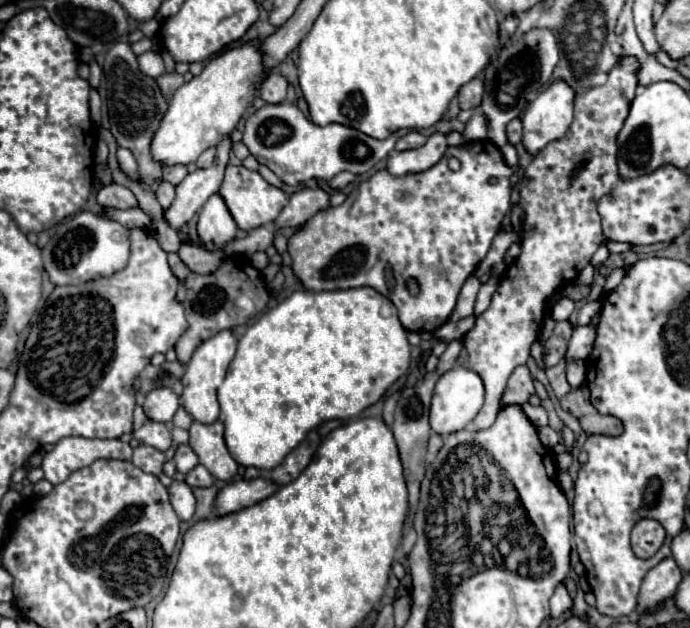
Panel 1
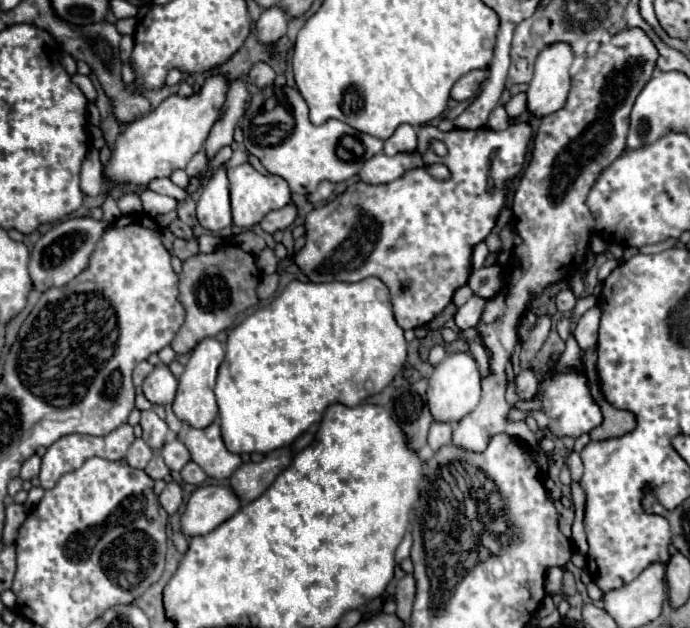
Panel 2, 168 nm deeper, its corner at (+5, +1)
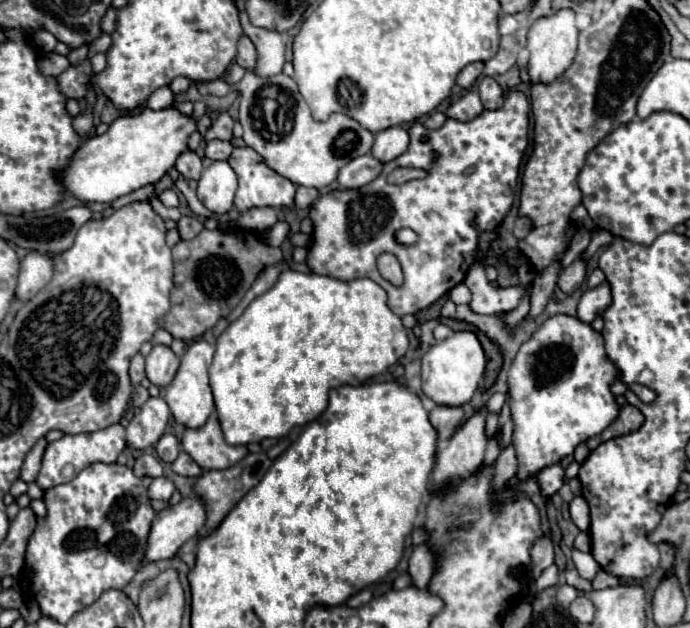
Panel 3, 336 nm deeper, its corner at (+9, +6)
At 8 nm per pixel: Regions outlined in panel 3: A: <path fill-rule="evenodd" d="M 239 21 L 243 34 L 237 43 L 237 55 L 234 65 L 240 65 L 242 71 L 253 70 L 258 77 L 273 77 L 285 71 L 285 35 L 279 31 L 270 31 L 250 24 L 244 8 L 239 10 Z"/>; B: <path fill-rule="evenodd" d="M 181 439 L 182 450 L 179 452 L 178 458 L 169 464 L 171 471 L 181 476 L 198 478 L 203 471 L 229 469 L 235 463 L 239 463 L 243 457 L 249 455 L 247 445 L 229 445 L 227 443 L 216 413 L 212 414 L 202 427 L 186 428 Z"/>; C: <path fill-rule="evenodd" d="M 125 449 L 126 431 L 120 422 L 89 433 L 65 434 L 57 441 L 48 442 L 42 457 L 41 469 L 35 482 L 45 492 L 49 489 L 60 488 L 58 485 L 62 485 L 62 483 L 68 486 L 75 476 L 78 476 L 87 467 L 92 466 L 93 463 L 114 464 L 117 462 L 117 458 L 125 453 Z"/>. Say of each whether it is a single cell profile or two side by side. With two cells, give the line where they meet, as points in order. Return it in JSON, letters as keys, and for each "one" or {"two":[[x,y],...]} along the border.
{"A":{"two":[[243,34],[249,38],[255,49],[255,66],[253,69]]},"B":{"two":[[182,448],[192,459],[203,470]]},"C":"one"}

